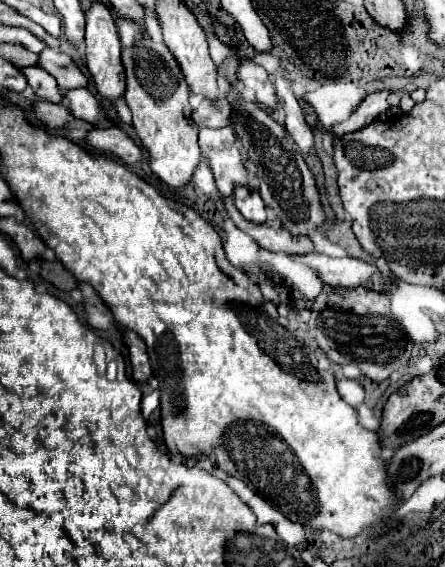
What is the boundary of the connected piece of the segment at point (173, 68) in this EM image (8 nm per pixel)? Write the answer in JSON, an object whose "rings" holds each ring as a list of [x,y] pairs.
{"rings":[[[144,37],[136,43],[134,49],[122,51],[122,63],[126,67],[126,103],[132,111],[132,123],[142,147],[150,153],[150,169],[168,185],[168,187],[184,187],[198,163],[200,163],[200,147],[196,141],[198,125],[190,121],[190,89],[176,65],[172,53],[164,43],[154,43],[150,37]]]}

